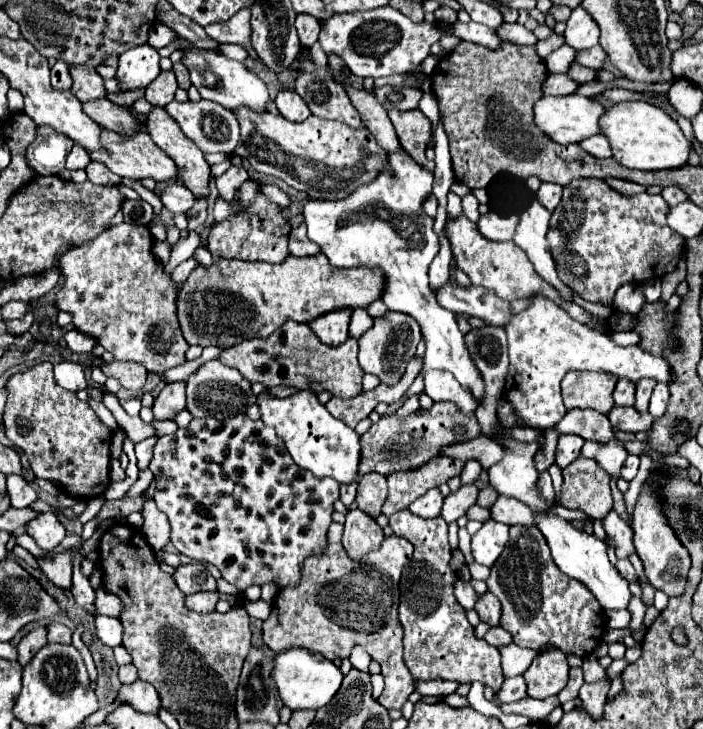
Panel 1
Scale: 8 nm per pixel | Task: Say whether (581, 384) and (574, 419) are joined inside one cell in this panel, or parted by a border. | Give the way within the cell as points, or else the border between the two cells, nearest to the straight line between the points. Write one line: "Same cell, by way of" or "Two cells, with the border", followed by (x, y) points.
Two cells, with the border (568, 411), (577, 408), (593, 409), (594, 411), (607, 415)

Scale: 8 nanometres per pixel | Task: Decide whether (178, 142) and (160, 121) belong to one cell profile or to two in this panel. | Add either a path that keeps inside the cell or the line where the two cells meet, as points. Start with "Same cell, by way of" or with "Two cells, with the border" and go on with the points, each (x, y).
Same cell, by way of (170, 129)

